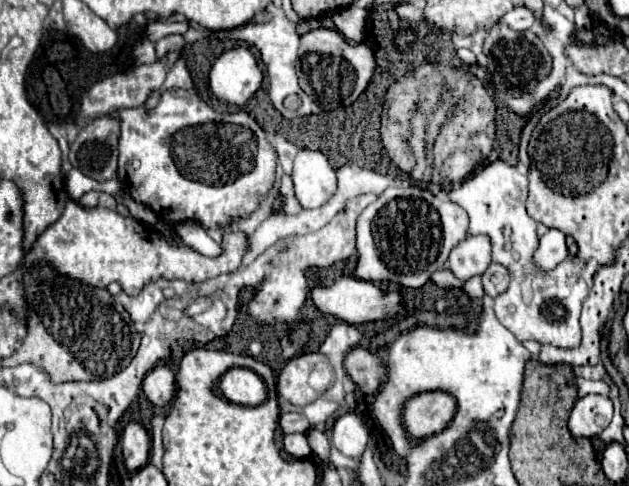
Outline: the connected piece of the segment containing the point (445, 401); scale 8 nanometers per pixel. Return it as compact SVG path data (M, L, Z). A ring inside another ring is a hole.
M422 392L404 406L404 428L414 438L428 438L448 426L456 412L456 398L448 392Z

